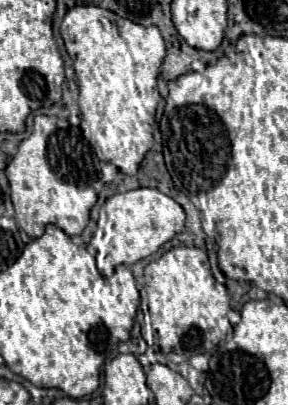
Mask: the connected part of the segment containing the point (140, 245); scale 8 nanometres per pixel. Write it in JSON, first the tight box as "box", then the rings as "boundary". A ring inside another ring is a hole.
{"box":[96,188,186,274],"boundary":[[[136,188],[124,194],[114,194],[106,200],[104,212],[104,238],[102,246],[96,252],[96,266],[104,274],[110,274],[110,268],[116,268],[120,264],[132,266],[138,260],[154,254],[164,242],[172,240],[184,230],[186,220],[182,206],[156,188]]]}

